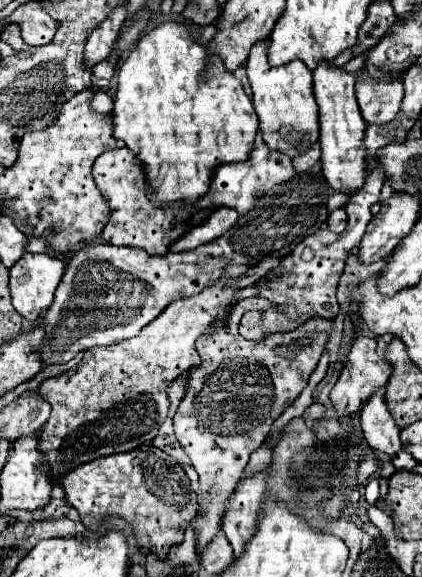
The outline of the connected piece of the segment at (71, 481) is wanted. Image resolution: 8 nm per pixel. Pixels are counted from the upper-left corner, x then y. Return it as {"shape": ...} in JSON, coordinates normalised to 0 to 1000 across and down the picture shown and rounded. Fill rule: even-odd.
{"shape":[[[320,776],[310,783],[244,790],[244,794],[230,794],[220,801],[192,804],[145,828],[145,842],[154,849],[154,867],[182,880],[192,905],[206,915],[225,919],[230,908],[239,905],[239,894],[249,894],[249,891],[291,894],[315,912],[329,950],[367,957],[382,967],[391,967],[400,946],[429,939],[434,922],[438,922],[434,915],[467,891],[467,856],[453,849],[453,835],[448,835],[443,821],[405,790],[396,790],[386,780],[367,780],[367,776],[358,776],[358,787],[348,780]]]}

